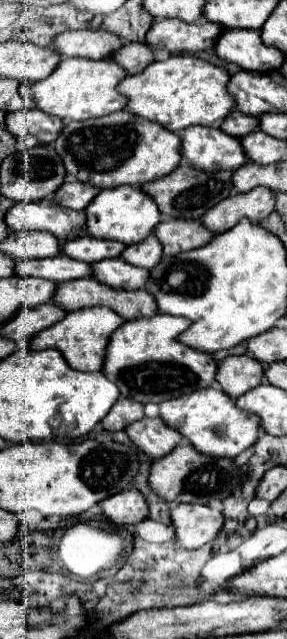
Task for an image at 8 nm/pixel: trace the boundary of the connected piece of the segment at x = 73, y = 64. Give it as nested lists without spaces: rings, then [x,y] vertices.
[[[66,58],[46,80],[26,84],[24,94],[36,100],[36,108],[52,116],[58,116],[64,122],[88,120],[88,118],[118,112],[128,104],[128,98],[124,102],[124,94],[118,92],[118,82],[122,82],[126,76],[128,72],[124,72],[124,68],[120,68],[120,64],[116,64],[116,60],[110,60],[110,58],[104,58],[104,60]]]

